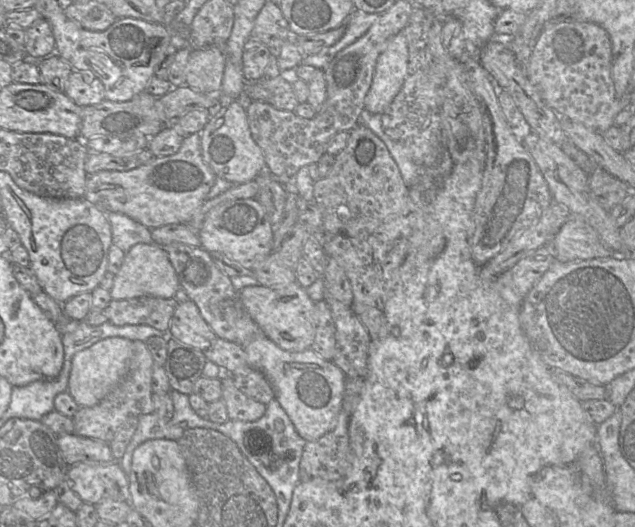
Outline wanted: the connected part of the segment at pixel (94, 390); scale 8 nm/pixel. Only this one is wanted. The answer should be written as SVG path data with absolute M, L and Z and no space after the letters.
M109 337L74 354L67 392L80 406L99 403L128 373L133 356L133 341L124 337Z

